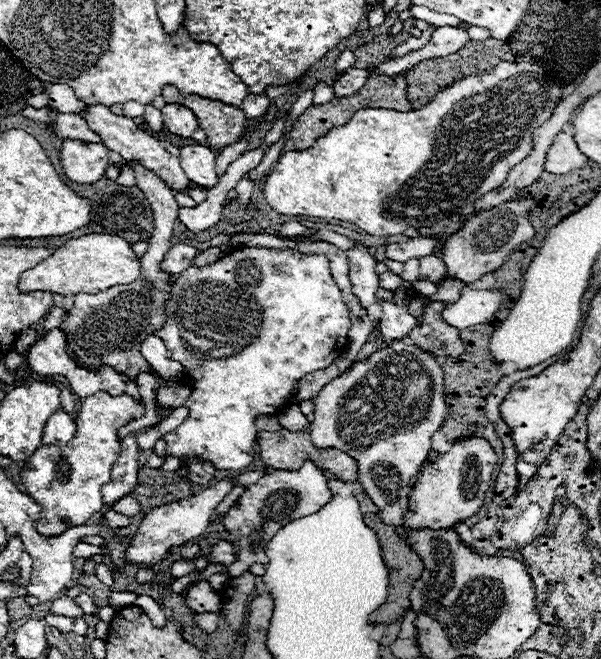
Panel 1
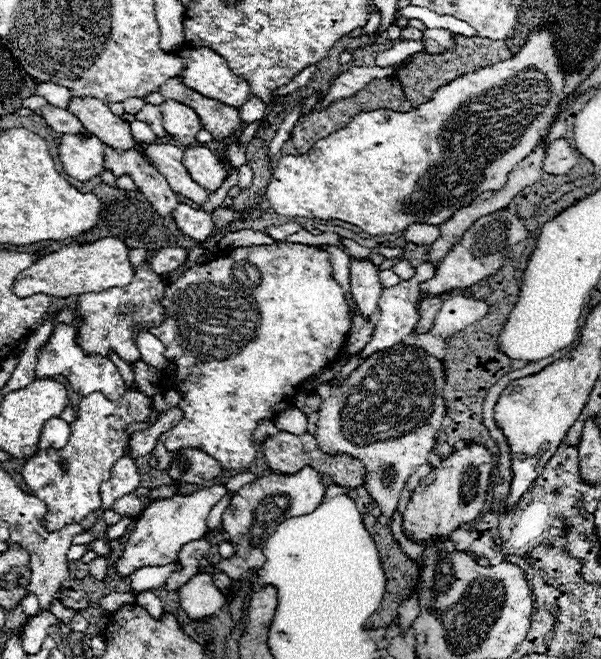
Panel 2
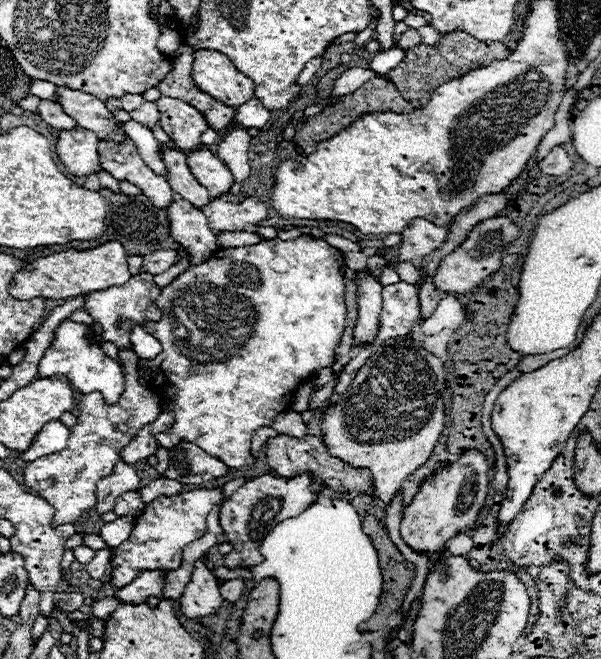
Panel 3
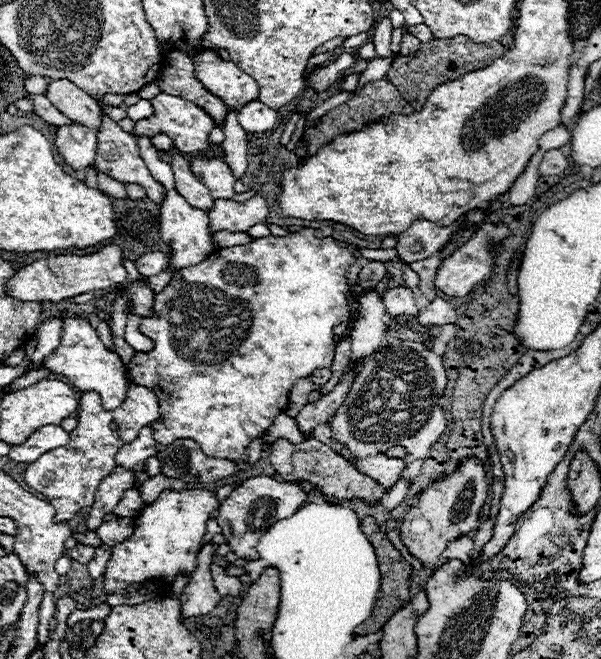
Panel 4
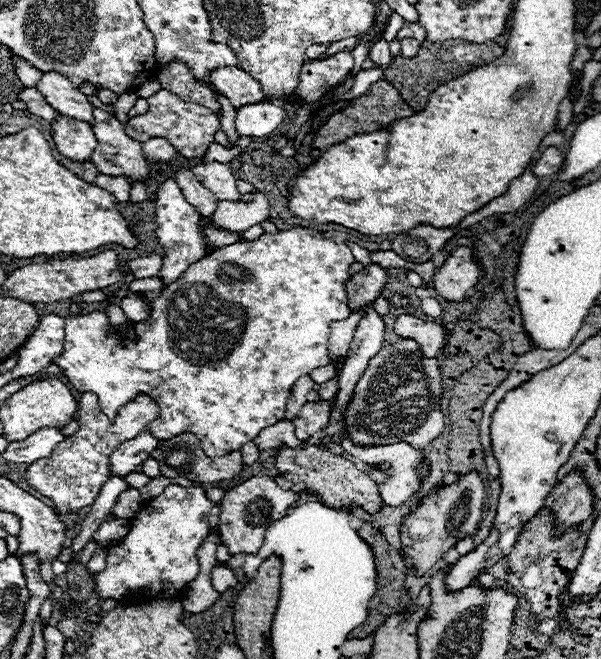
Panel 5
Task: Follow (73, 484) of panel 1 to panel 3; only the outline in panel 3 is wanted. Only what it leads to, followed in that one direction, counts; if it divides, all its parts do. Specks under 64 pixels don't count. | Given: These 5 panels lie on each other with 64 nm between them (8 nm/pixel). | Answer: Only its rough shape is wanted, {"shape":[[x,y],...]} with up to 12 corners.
{"shape":[[120,350],[126,390],[78,402],[66,450],[26,464],[24,484],[54,506],[56,526],[96,506],[98,480],[160,416]]}

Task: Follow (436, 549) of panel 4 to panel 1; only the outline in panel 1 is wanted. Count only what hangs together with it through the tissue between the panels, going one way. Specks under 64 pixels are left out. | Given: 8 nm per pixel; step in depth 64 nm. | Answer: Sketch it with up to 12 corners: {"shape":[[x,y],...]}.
{"shape":[[456,440],[428,462],[406,528],[444,530],[478,514],[498,456]]}

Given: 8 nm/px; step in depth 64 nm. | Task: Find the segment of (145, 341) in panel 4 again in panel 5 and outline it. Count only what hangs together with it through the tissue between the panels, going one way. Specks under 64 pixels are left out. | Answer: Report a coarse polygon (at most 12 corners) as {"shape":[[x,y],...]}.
{"shape":[[138,294],[124,298],[120,308],[132,322],[150,316],[150,304]]}

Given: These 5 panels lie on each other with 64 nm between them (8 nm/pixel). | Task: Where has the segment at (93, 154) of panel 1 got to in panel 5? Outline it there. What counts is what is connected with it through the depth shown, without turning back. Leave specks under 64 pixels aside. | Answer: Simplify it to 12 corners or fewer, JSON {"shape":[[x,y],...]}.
{"shape":[[58,112],[52,138],[60,154],[90,160],[98,142],[88,122]]}

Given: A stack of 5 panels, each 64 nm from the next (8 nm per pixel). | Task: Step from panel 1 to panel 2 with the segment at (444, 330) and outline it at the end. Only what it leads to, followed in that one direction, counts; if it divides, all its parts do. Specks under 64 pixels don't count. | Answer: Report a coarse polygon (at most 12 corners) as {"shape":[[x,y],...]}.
{"shape":[[440,296],[422,298],[418,332],[426,332],[432,326],[440,306]]}

